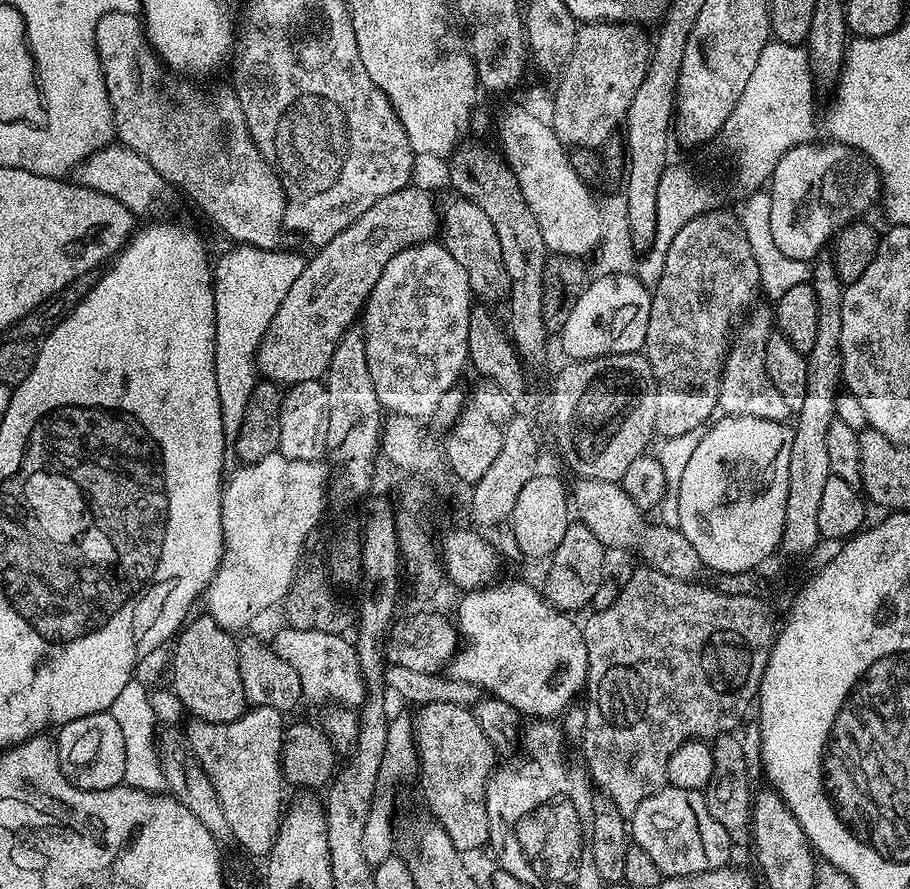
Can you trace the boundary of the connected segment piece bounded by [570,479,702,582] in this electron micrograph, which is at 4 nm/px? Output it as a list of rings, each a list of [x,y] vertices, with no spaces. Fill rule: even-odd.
[[[581,479],[580,485],[571,489],[570,496],[574,501],[574,512],[578,515],[579,523],[585,524],[602,542],[605,550],[617,548],[620,552],[637,552],[643,563],[654,570],[662,570],[662,574],[670,574],[670,578],[695,581],[702,565],[698,558],[698,550],[690,546],[690,538],[682,534],[679,528],[671,528],[659,522],[647,520],[649,518],[631,500],[626,490],[616,482],[597,482]]]

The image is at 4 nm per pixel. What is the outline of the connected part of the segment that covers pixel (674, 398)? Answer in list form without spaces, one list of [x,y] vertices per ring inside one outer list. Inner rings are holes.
[[[724,211],[698,214],[698,218],[690,218],[690,222],[674,234],[674,242],[670,242],[670,250],[666,250],[662,278],[658,278],[655,288],[651,289],[650,326],[646,326],[642,352],[648,357],[658,385],[654,418],[656,432],[661,437],[686,434],[686,430],[704,428],[709,423],[710,410],[720,403],[720,372],[724,368],[724,355],[734,339],[734,329],[757,303],[756,294],[761,291],[758,265],[739,215],[731,216]]]

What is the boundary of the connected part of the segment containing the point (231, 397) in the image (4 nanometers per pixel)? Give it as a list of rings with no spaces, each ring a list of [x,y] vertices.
[[[249,244],[232,249],[214,264],[214,314],[216,345],[214,346],[214,378],[218,378],[218,402],[222,406],[222,430],[225,445],[235,445],[246,406],[258,383],[256,352],[262,338],[282,306],[282,298],[302,274],[305,257],[271,248],[251,248]]]

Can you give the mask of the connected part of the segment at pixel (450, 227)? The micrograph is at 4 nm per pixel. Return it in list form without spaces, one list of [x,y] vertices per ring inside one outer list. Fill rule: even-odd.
[[[455,198],[448,205],[442,208],[442,243],[445,250],[454,258],[454,262],[458,262],[458,266],[462,266],[462,270],[466,270],[466,274],[470,278],[470,286],[472,287],[473,297],[482,299],[484,302],[492,302],[488,300],[507,301],[508,291],[510,290],[510,274],[506,274],[506,266],[502,262],[502,246],[498,246],[498,234],[494,234],[494,226],[490,222],[490,217],[486,214],[486,210],[482,210],[482,206],[478,206],[473,200],[465,200],[463,198]]]

